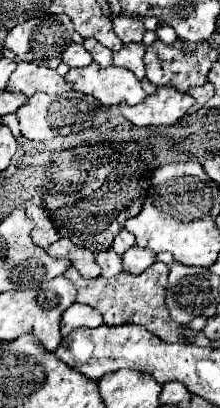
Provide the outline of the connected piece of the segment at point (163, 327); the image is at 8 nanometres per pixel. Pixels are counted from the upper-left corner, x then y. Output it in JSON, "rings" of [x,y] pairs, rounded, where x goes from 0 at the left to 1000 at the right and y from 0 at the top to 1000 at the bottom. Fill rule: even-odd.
{"rings":[[[741,642],[686,647],[632,676],[605,676],[586,667],[550,667],[514,681],[468,681],[468,676],[377,681],[332,652],[305,657],[305,667],[295,667],[295,676],[350,706],[350,740],[450,760],[459,775],[468,775],[468,789],[486,799],[632,794],[632,799],[659,799],[686,819],[705,819],[741,838],[814,838],[814,833],[832,833],[823,819],[832,819],[841,799],[805,794],[768,770],[768,755],[759,755],[759,740],[750,740],[759,672],[768,672],[768,657]]]}

